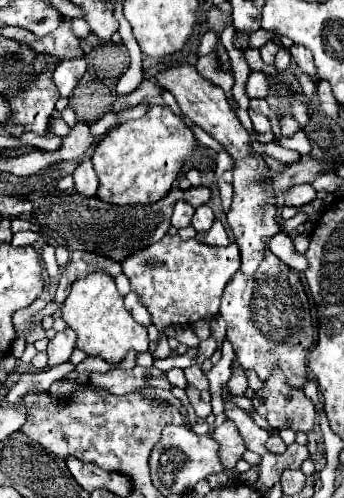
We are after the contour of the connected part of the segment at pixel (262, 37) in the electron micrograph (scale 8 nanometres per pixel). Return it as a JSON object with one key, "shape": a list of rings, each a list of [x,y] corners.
{"shape":[[[256,30],[256,32],[252,32],[250,34],[250,48],[260,48],[260,46],[264,46],[268,40],[272,40],[274,36],[278,36],[276,32],[266,32],[266,30]]]}

